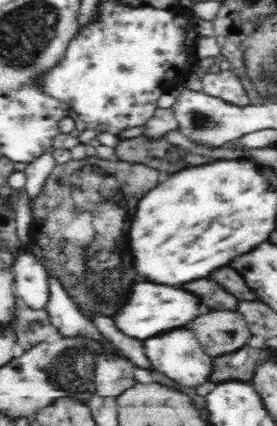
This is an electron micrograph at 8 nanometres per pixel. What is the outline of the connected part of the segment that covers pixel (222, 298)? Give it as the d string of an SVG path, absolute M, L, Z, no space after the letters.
M207 279L185 283L185 285L181 285L181 289L195 295L201 301L201 305L211 307L209 310L237 312L238 300L236 297L230 293L225 293L221 285L215 285Z

